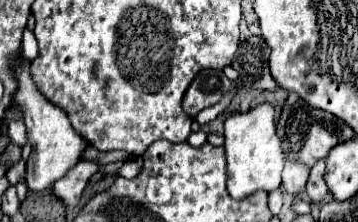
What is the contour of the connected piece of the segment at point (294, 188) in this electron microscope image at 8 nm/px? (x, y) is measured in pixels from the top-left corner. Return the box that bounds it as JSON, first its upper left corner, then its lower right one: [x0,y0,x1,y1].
[282,161,308,195]

